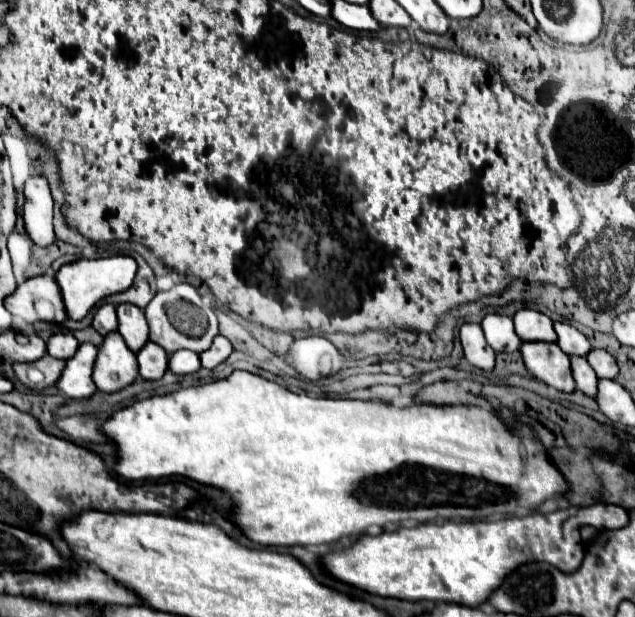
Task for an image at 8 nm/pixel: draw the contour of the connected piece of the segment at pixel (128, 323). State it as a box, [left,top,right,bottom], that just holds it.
[117,304,149,352]

